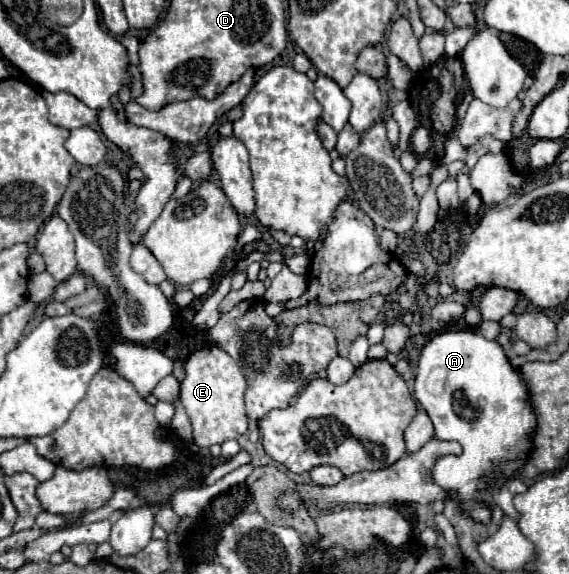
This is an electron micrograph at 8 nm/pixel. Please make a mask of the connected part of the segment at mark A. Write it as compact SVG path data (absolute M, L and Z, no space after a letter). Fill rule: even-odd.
M442 331L436 337L432 337L426 347L420 353L418 371L416 371L416 383L414 383L414 397L418 403L428 411L432 423L434 423L434 435L444 441L458 441L464 449L460 457L446 455L440 457L434 465L434 481L444 489L454 489L458 493L458 499L464 501L464 505L484 505L482 495L490 489L490 485L482 483L480 477L490 471L500 471L500 477L514 477L512 465L520 465L520 453L524 453L524 437L532 431L532 409L524 405L524 381L516 377L516 369L508 363L502 347L498 341L488 341L480 333L474 331ZM464 399L468 407L476 411L474 419L464 419L462 409L456 401Z

